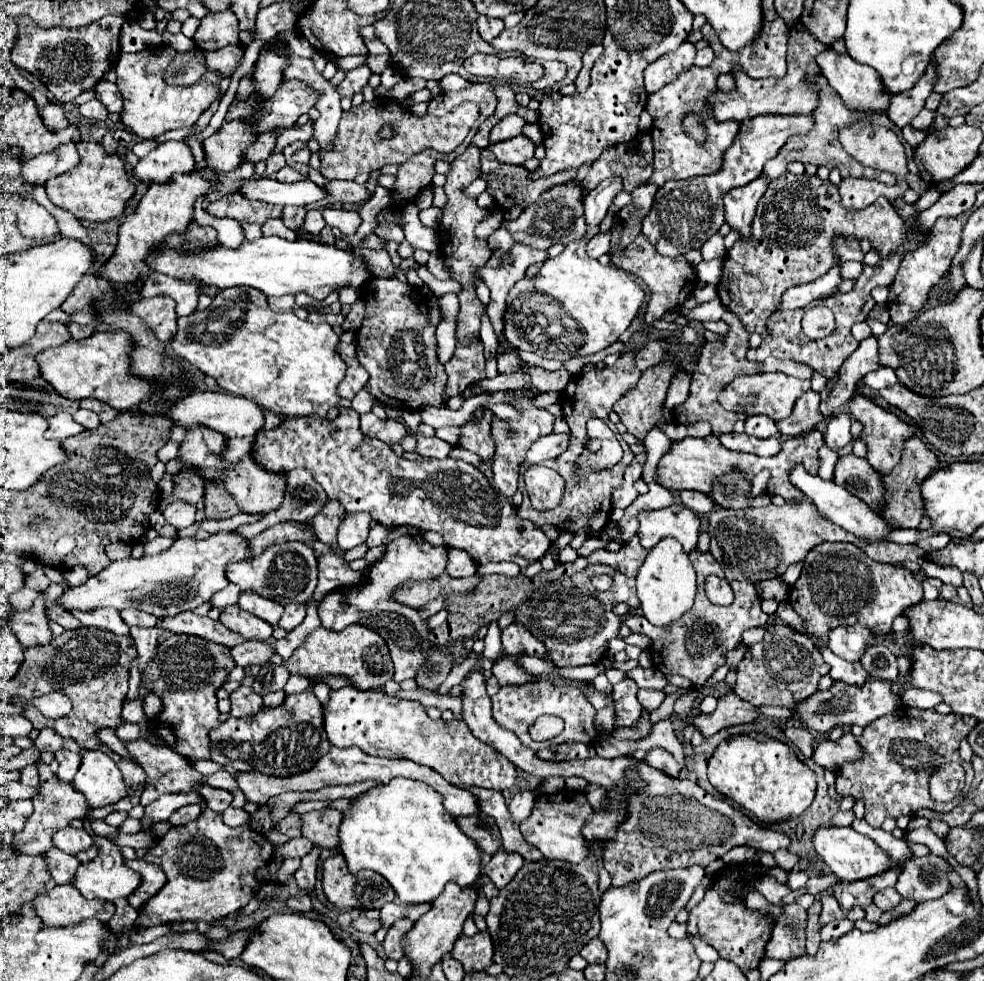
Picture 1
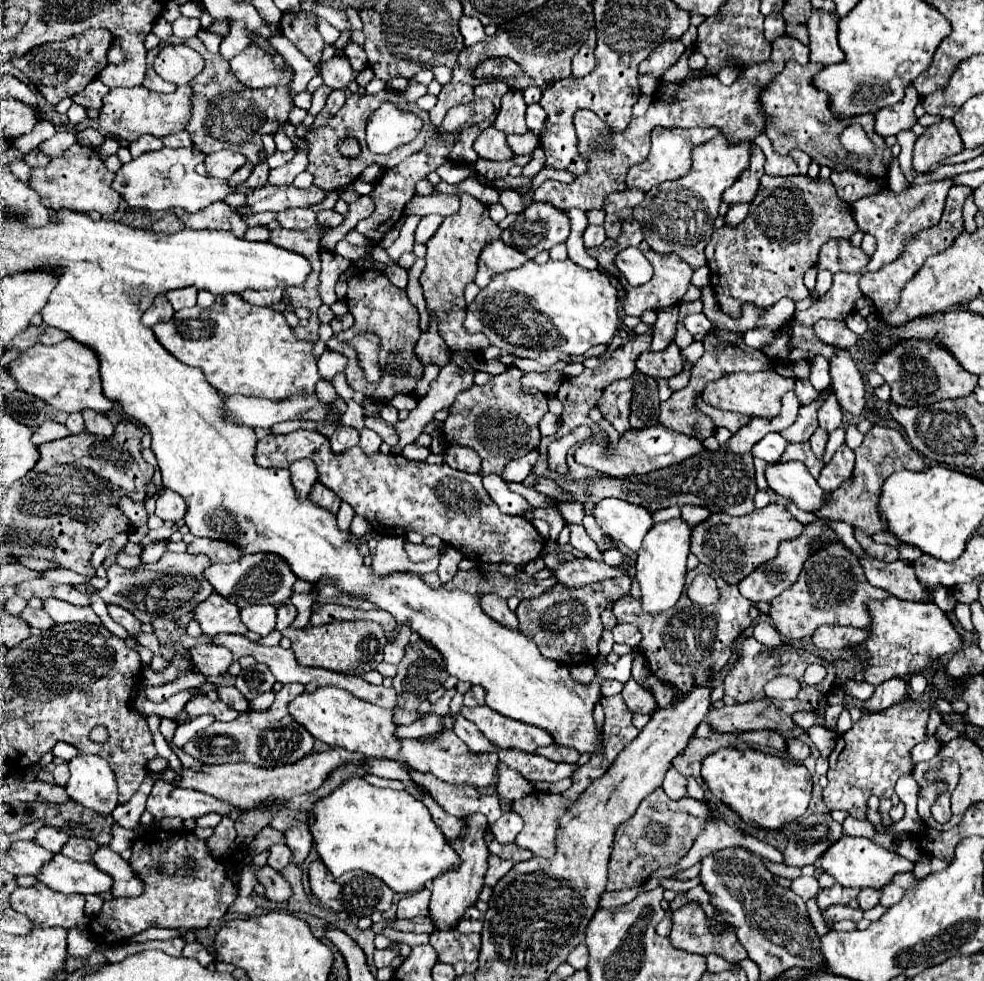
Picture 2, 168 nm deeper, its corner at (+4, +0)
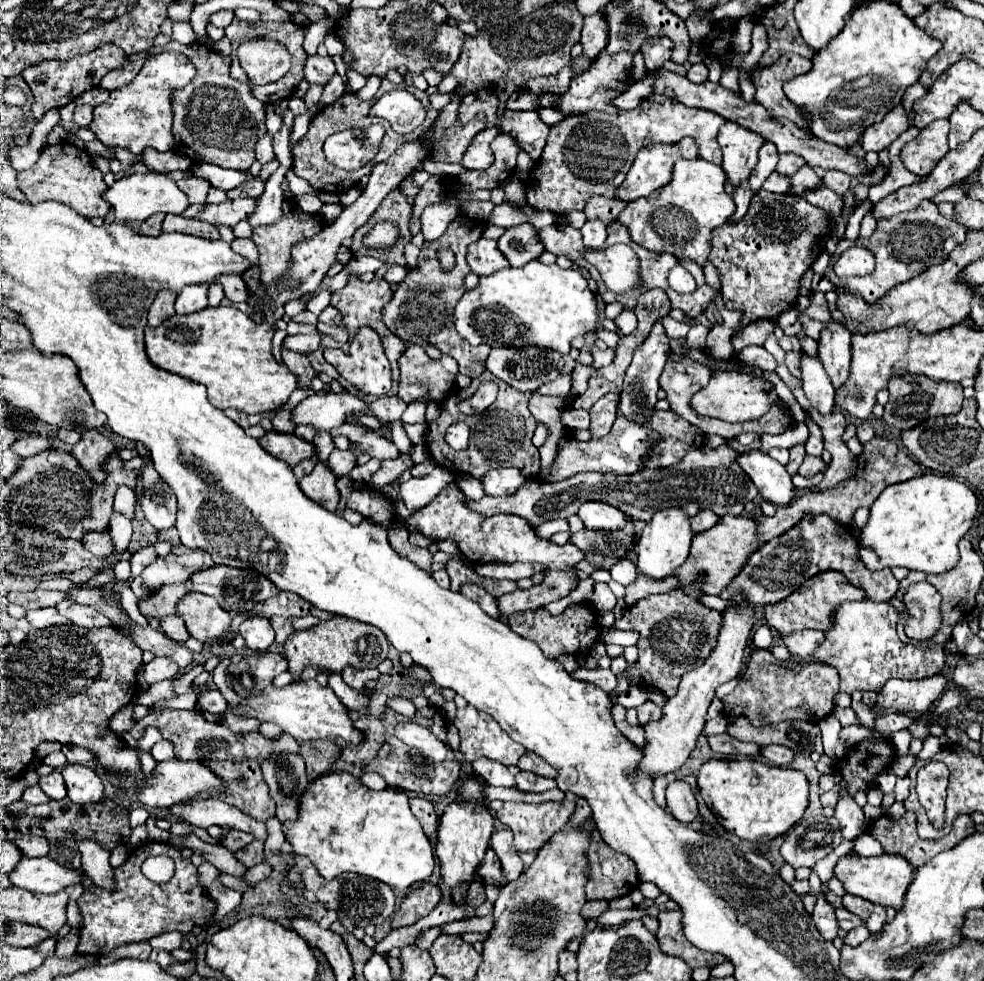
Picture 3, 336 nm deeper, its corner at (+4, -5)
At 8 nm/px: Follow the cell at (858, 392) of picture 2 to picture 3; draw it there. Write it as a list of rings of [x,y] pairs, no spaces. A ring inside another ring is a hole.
[[[836,320],[826,322],[820,340],[818,340],[818,356],[834,384],[840,388],[848,380],[850,370],[850,338],[852,334]]]

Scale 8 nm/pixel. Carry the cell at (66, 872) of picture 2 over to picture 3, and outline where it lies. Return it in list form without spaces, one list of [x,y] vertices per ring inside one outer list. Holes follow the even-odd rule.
[[[22,858],[6,878],[12,886],[50,894],[62,892],[66,886],[80,882],[82,874],[74,874],[74,870],[68,870],[48,858]]]

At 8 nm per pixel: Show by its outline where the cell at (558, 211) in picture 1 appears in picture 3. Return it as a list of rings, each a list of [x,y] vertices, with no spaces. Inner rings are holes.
[[[520,224],[508,228],[498,238],[498,250],[508,258],[510,266],[524,266],[538,258],[544,252],[544,246],[536,238],[536,228],[532,224]]]

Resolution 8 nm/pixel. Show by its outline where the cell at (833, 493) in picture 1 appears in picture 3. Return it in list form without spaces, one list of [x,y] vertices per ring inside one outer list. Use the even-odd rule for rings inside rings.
[[[746,450],[738,454],[736,462],[752,478],[764,500],[776,506],[784,506],[796,496],[796,488],[786,468],[780,462],[772,460],[766,452]]]

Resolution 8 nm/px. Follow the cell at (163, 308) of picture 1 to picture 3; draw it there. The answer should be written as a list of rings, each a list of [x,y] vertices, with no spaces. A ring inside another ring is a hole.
[[[160,290],[148,310],[148,326],[156,328],[160,326],[166,318],[170,318],[174,314],[174,300],[176,300],[176,294],[172,290]]]

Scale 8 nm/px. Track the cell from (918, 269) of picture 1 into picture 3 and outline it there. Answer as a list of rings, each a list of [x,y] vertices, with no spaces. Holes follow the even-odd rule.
[[[924,200],[918,204],[918,208],[902,214],[894,214],[890,218],[880,218],[874,234],[866,238],[868,250],[876,256],[876,270],[870,276],[862,278],[840,278],[840,286],[848,286],[852,290],[858,290],[862,298],[872,304],[880,300],[892,286],[908,282],[928,270],[934,264],[944,262],[950,252],[966,240],[966,230],[958,226],[956,222],[942,218],[938,214],[936,204],[930,200]]]

